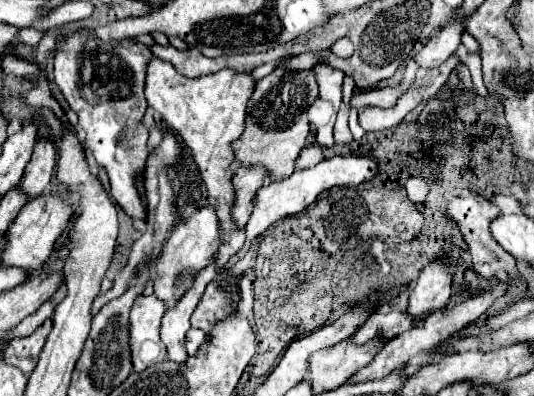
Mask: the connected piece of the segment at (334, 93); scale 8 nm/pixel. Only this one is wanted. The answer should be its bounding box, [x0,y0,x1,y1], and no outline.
[312,64,344,108]

